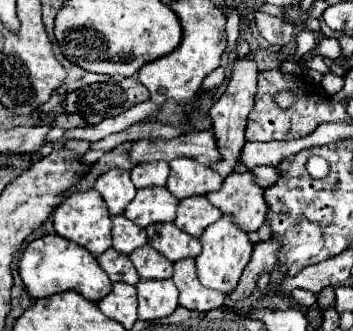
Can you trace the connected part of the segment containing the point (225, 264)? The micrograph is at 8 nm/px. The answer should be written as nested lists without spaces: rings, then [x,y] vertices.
[[[224,214],[224,216],[220,216],[220,220],[210,224],[204,230],[204,234],[200,236],[200,242],[202,242],[202,252],[196,258],[196,268],[198,268],[200,282],[204,286],[208,286],[208,288],[214,288],[214,290],[220,290],[224,294],[230,294],[236,288],[246,264],[252,258],[254,244],[250,242],[248,234],[234,222],[232,214]]]

